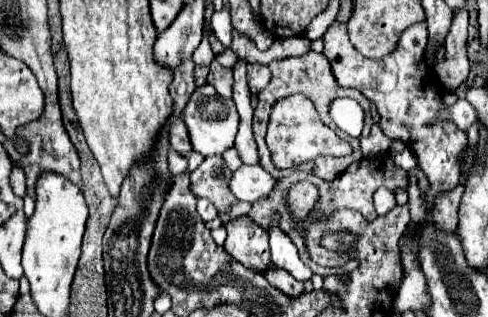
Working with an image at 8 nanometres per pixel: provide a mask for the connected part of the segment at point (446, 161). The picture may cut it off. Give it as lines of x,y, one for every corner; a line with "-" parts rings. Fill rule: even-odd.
333,23
323,35
323,55
331,63
333,77
339,87
351,87
361,91
377,109
379,113
379,127
381,131
391,137
403,141
419,159
419,165
429,181
427,191
423,191
423,201
431,215
435,199
439,193
447,193
459,185
459,161
457,155
463,151
467,143
467,135
459,131
453,123
435,123
439,109
445,105
441,103
441,85
433,69
427,65
423,51
427,45
427,23
413,23
409,25
391,55
383,59
369,59
363,57
347,37
345,23

